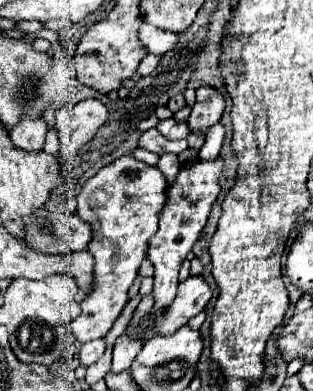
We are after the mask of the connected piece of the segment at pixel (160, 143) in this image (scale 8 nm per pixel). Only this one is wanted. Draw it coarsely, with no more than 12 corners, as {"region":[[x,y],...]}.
{"region":[[156,128],[146,130],[140,148],[156,154],[180,154],[186,140],[166,140]]}

